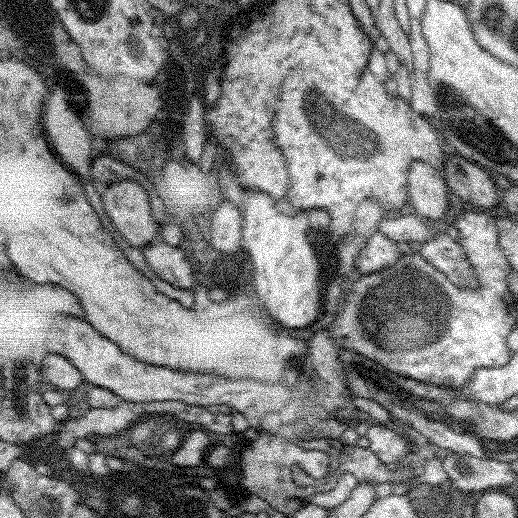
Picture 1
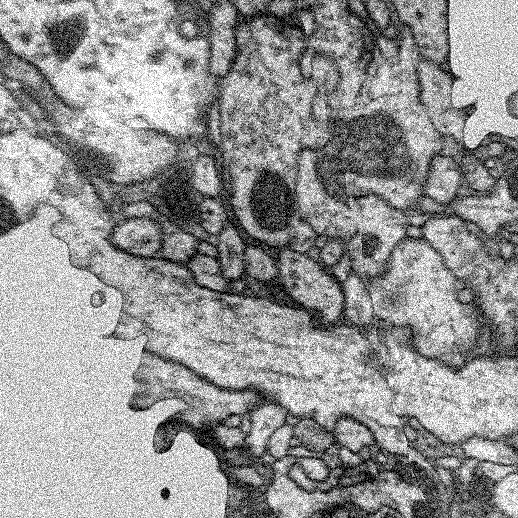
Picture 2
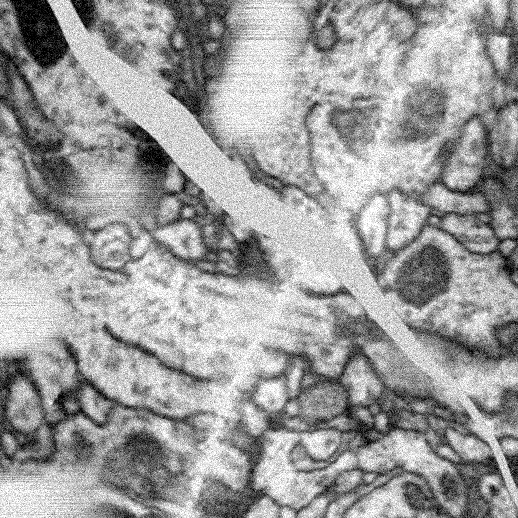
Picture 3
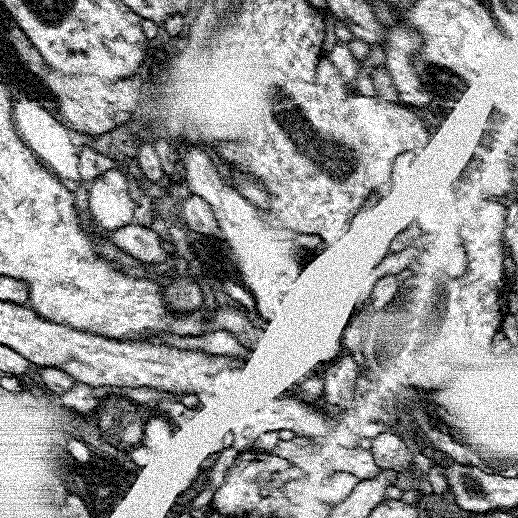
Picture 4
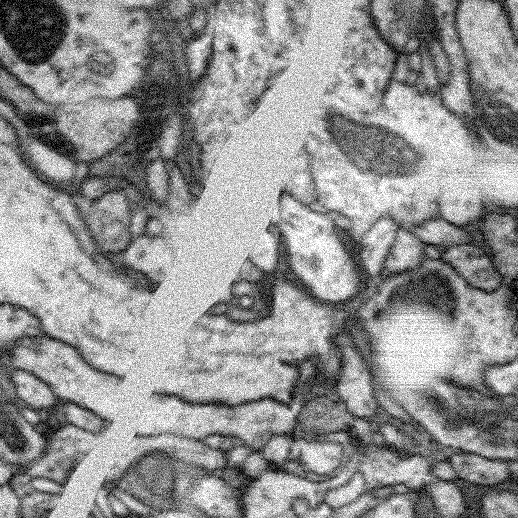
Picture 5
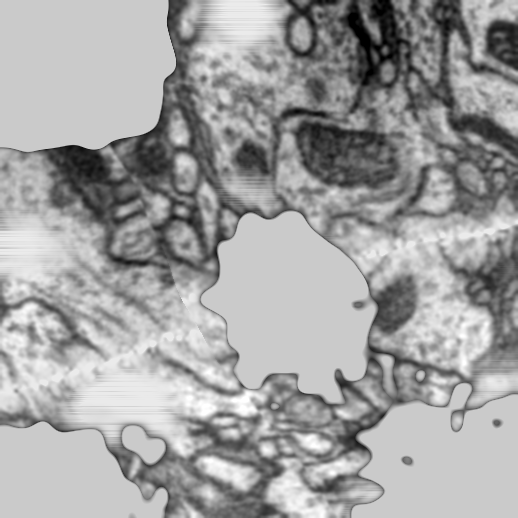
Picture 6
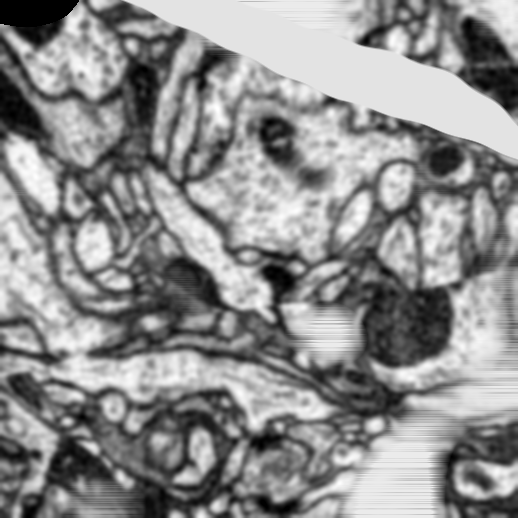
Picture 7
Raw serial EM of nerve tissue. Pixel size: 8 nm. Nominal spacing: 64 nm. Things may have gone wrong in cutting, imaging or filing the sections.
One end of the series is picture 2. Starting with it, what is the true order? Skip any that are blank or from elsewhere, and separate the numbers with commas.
2, 6, 3, 5, 1, 4, 7

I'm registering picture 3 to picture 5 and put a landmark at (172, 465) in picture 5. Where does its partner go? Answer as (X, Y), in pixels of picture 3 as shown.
(160, 450)

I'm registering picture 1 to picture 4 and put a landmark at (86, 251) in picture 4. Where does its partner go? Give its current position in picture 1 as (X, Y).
(118, 265)

